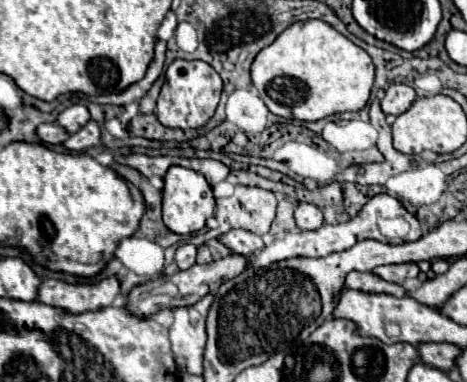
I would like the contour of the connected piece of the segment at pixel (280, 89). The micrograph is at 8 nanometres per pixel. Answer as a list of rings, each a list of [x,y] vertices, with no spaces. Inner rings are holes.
[[[308,19],[290,25],[252,63],[252,83],[266,107],[282,119],[318,121],[332,113],[360,111],[370,99],[374,65],[370,55],[324,21]]]

